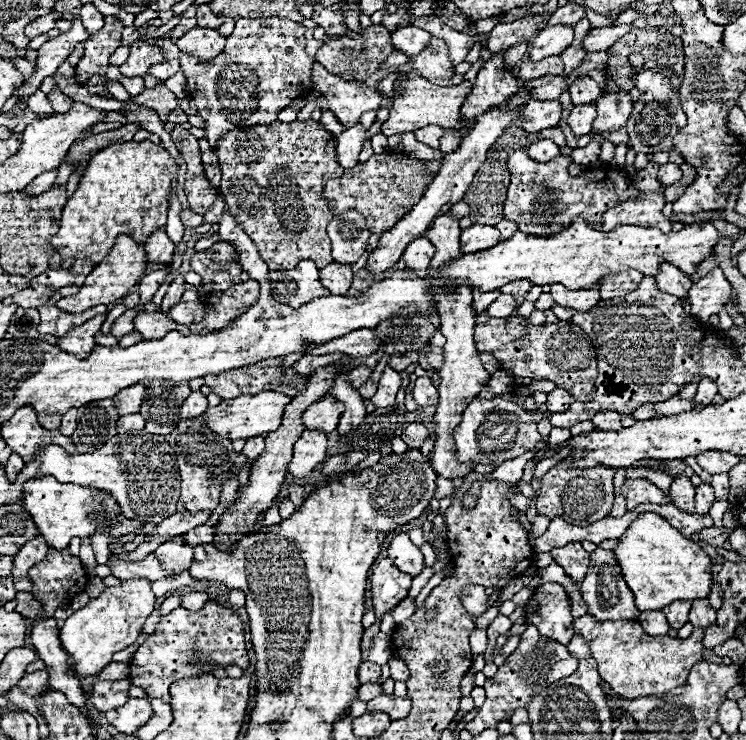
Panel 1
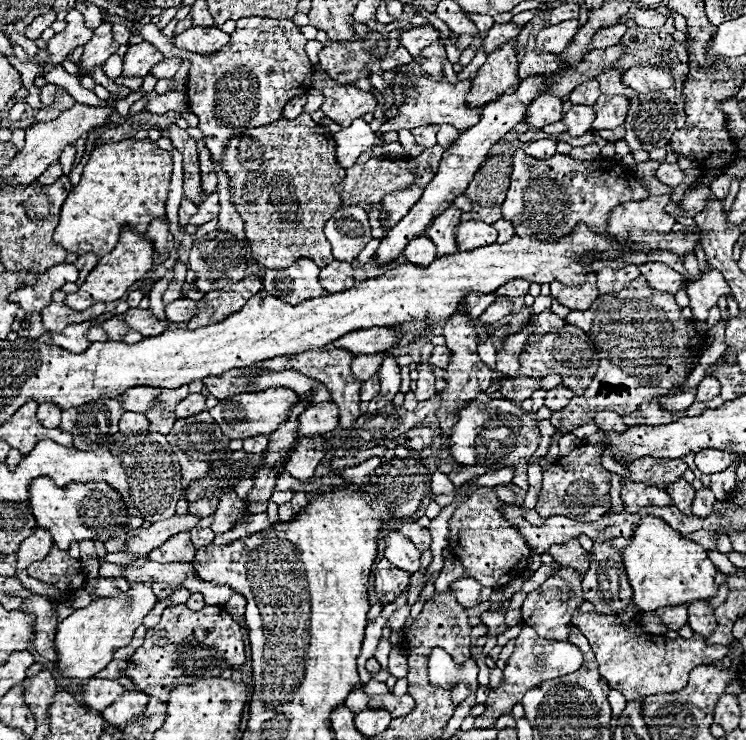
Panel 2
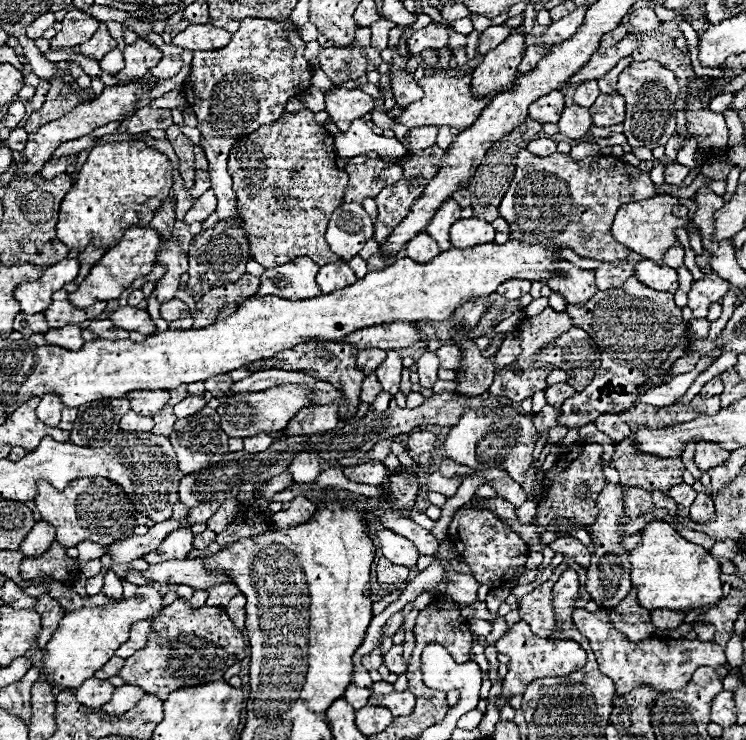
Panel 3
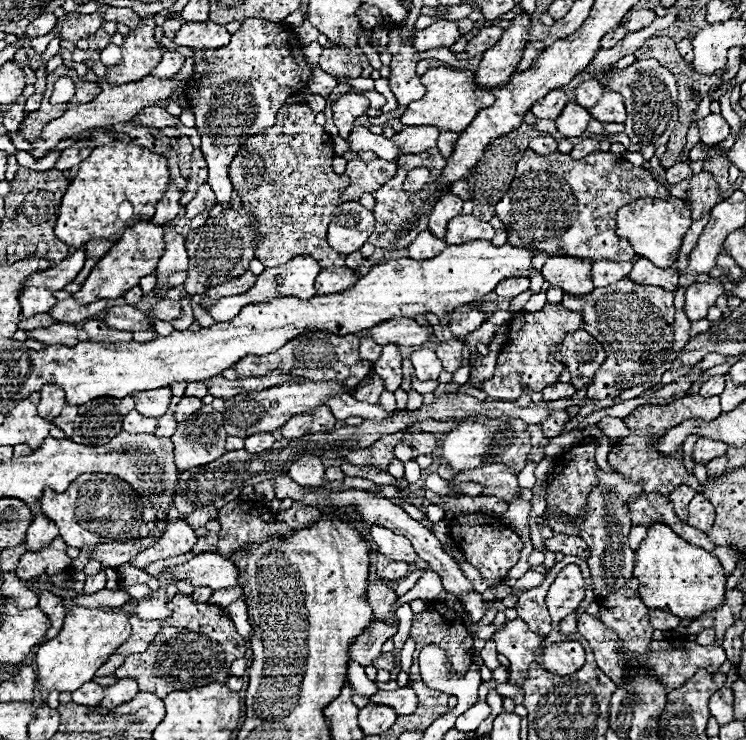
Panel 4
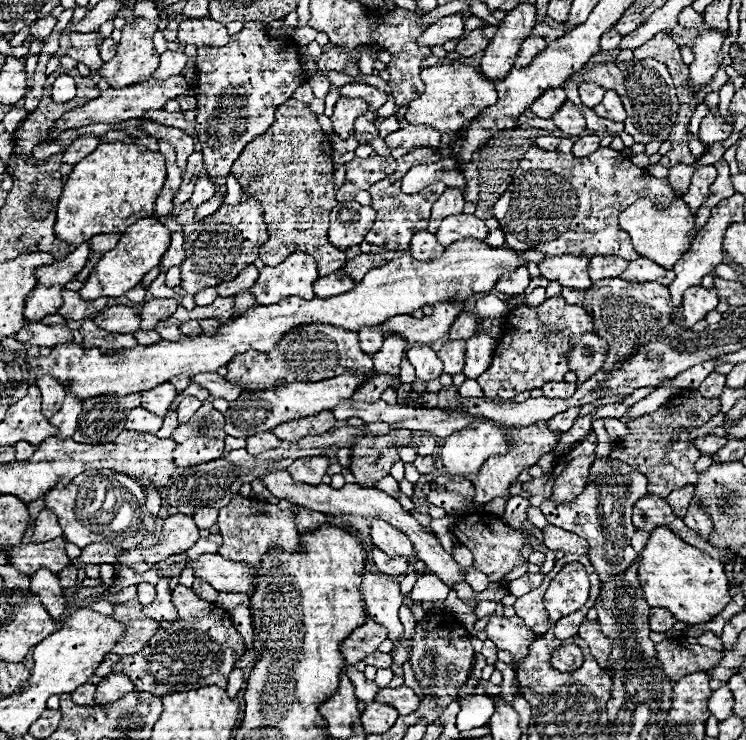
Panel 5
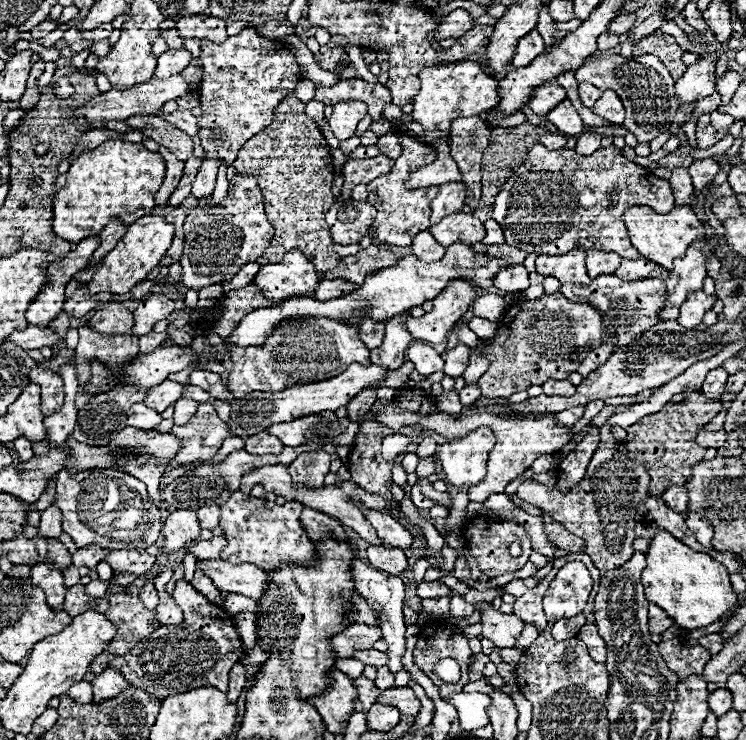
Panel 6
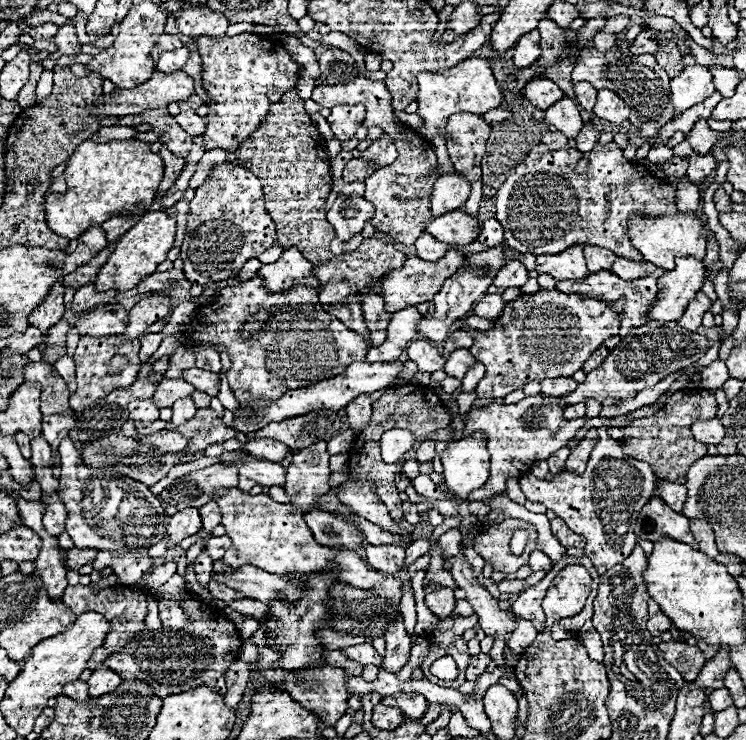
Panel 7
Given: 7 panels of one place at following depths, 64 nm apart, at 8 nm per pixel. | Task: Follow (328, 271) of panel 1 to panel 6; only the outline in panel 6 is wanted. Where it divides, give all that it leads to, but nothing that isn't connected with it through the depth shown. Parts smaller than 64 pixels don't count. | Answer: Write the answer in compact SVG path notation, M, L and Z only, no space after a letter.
M322 278L316 286L316 300L332 300L332 298L340 298L344 294L350 294L352 290L356 290L356 286L344 278L334 278L334 280L326 280Z

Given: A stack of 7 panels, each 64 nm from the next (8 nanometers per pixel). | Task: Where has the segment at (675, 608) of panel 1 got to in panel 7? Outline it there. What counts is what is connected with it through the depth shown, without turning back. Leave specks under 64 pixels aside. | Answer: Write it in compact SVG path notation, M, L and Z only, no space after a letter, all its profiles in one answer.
M654 600L648 602L648 612L650 612L650 618L648 618L648 630L650 630L652 636L660 636L662 632L666 632L666 630L672 628L670 618L660 610L660 606L656 606Z

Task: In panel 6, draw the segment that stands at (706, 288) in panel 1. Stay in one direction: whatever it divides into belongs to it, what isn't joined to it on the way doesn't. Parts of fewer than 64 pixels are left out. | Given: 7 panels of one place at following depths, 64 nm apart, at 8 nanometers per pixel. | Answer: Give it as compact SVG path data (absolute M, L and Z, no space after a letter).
M694 290L692 294L688 294L684 306L680 308L680 318L678 324L692 330L702 322L702 316L714 308L716 296L708 296L704 294L704 290Z

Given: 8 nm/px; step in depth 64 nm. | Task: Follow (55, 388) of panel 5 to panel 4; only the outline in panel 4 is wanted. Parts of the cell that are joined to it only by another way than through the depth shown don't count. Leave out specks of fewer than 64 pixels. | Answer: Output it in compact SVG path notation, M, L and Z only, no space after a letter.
M44 386L44 390L40 392L40 404L38 404L38 414L42 418L46 418L48 422L54 422L54 418L60 414L62 406L64 406L64 390L56 388L56 386Z

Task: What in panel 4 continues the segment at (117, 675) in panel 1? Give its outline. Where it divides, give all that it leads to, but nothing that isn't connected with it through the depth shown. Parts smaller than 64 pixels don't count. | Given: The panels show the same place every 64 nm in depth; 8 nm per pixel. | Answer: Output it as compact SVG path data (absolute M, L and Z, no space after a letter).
M112 654L112 656L102 664L102 668L98 668L98 670L96 670L96 676L98 676L98 678L114 676L114 672L118 670L118 666L122 666L122 664L124 664L124 658L122 658L122 656L118 656L118 654Z

